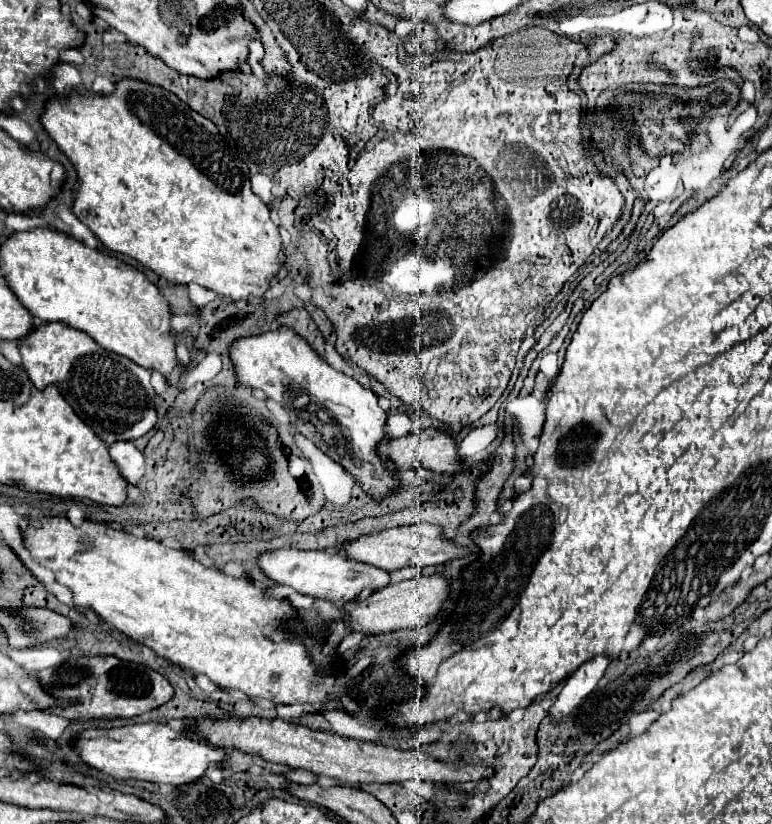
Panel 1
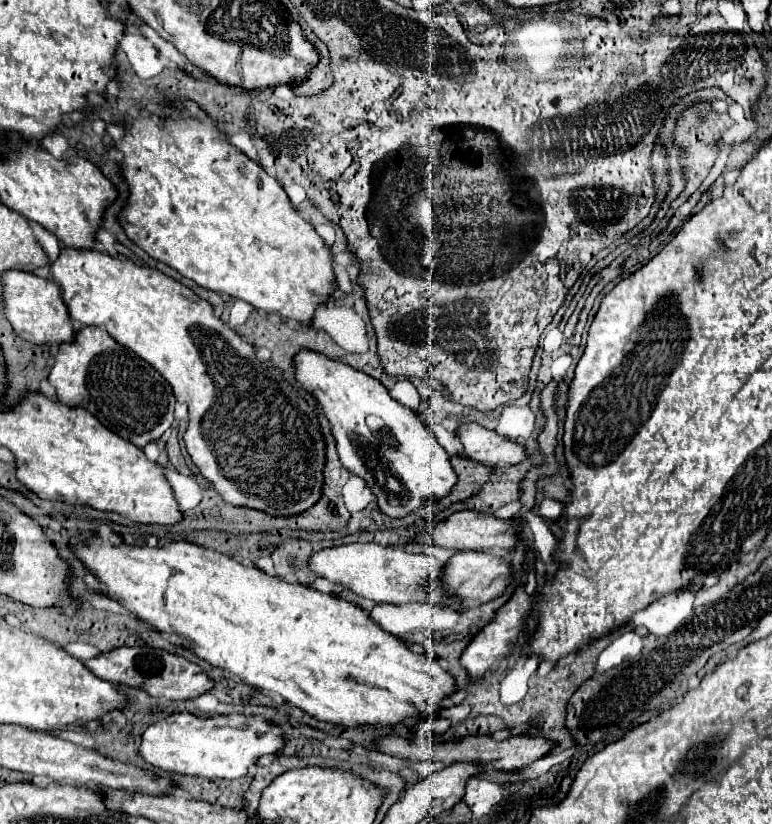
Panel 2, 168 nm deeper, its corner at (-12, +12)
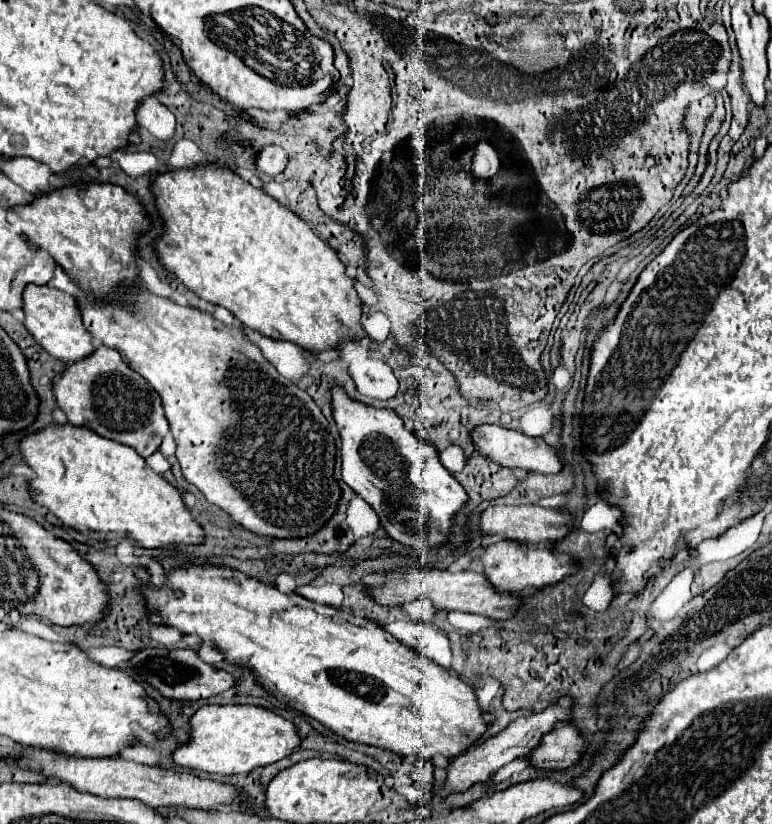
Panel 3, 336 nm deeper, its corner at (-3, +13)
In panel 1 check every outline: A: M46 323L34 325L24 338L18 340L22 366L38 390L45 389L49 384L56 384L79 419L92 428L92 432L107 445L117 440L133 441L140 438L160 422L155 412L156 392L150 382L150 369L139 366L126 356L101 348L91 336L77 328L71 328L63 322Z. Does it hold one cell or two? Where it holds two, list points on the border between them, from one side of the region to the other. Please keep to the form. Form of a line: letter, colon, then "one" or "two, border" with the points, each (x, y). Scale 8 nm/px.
A: one

